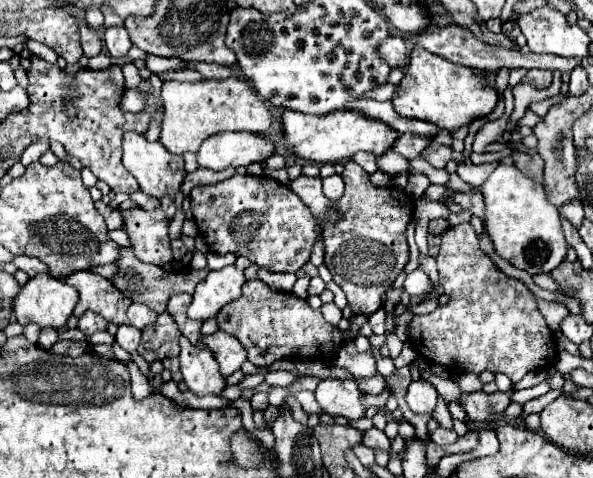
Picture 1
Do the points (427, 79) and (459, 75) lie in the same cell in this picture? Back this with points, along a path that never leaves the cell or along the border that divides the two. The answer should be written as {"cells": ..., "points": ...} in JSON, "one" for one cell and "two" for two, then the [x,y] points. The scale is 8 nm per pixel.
{"cells":"one","points":[[443,76]]}

